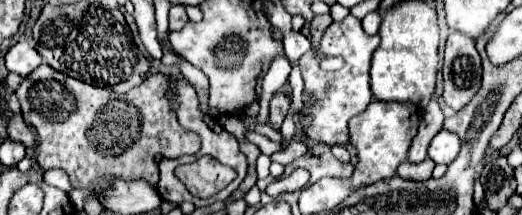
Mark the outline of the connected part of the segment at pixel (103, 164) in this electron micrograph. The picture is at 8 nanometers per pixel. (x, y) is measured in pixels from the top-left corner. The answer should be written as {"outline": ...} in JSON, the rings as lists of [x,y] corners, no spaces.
{"outline":[[[48,64],[38,66],[16,90],[24,120],[36,128],[38,166],[66,170],[74,188],[104,186],[114,176],[122,180],[142,178],[156,186],[160,180],[158,164],[152,158],[156,134],[182,130],[172,110],[170,82],[166,74],[154,74],[128,94],[118,94],[64,76]]]}

